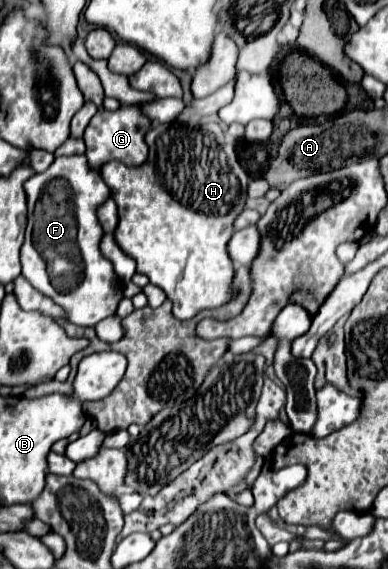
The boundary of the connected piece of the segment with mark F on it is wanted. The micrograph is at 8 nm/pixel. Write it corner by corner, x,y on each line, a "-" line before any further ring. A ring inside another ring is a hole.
61,156
55,158
49,170
33,174
25,182
29,222
25,230
25,244
21,248
23,276
33,288
53,298
69,314
69,322
77,326
95,326
107,316
113,316
121,290
113,290
115,270
113,264
101,256
101,226
97,222
97,204
109,198
109,188
97,170
89,170
85,156
-
53,260
65,260
63,270
69,282
55,280

